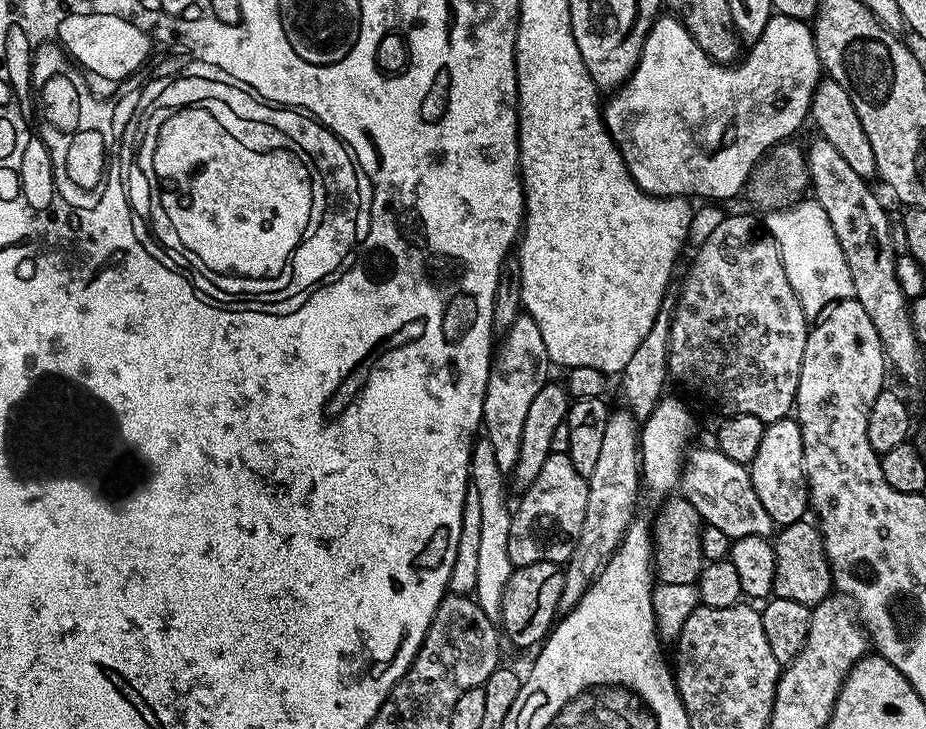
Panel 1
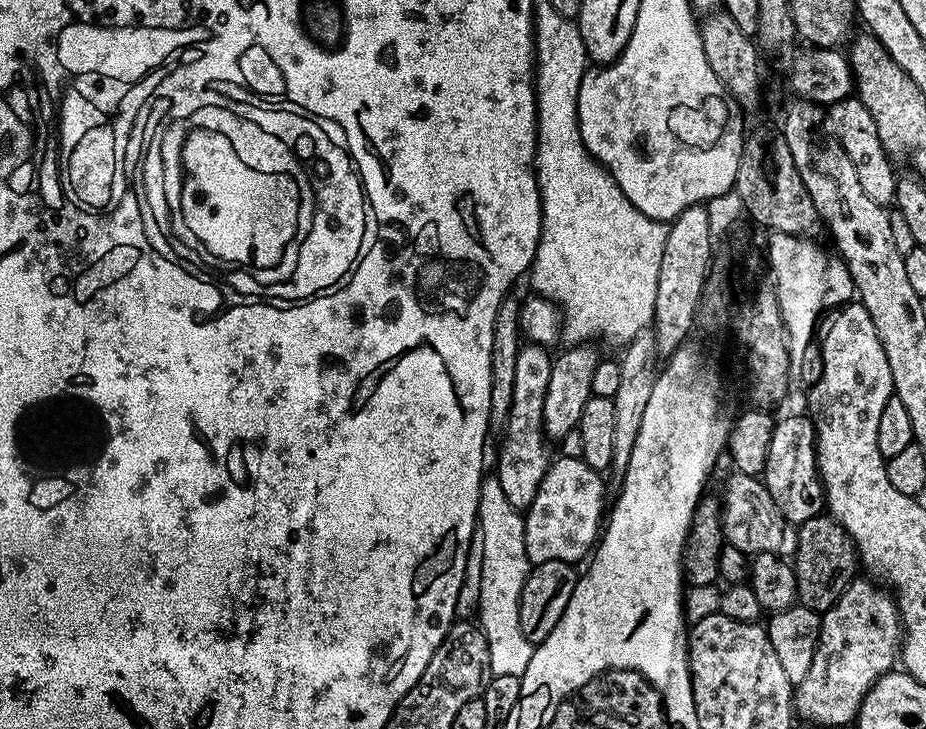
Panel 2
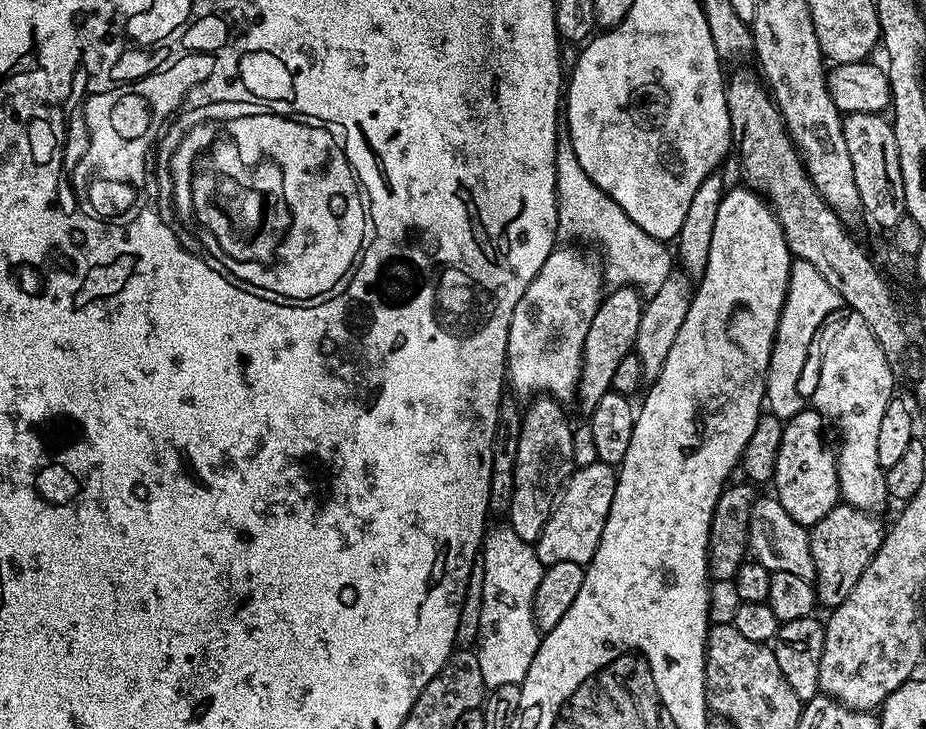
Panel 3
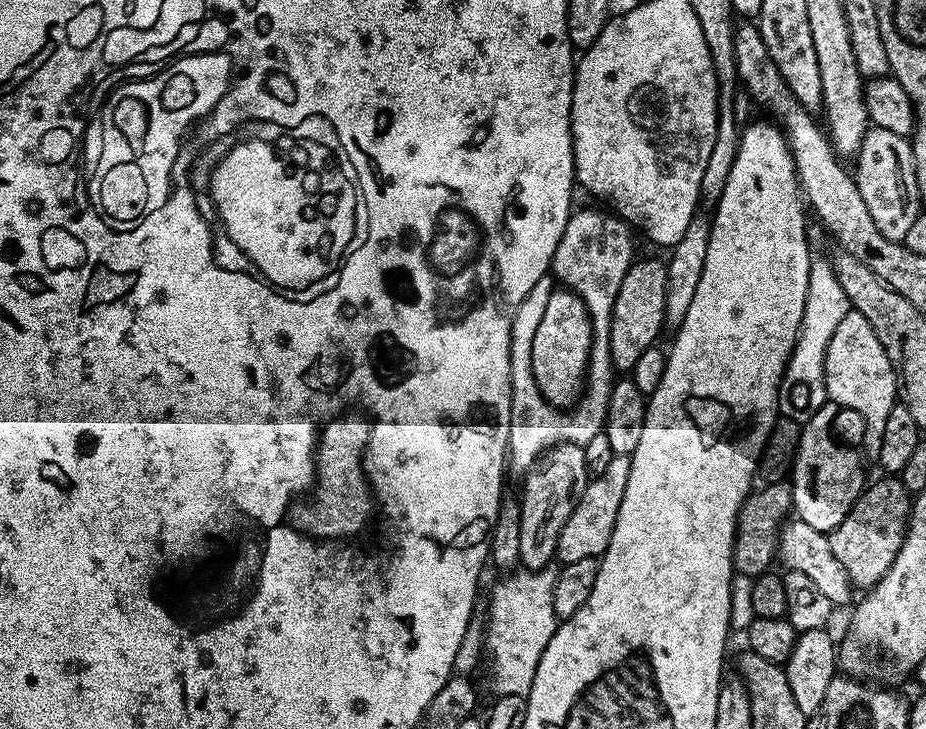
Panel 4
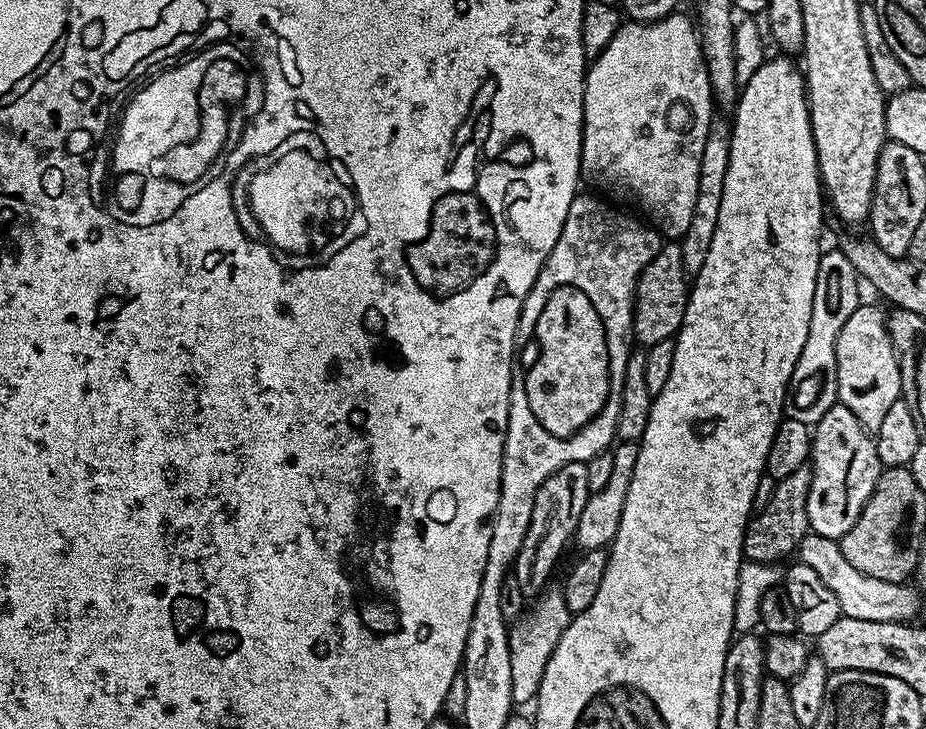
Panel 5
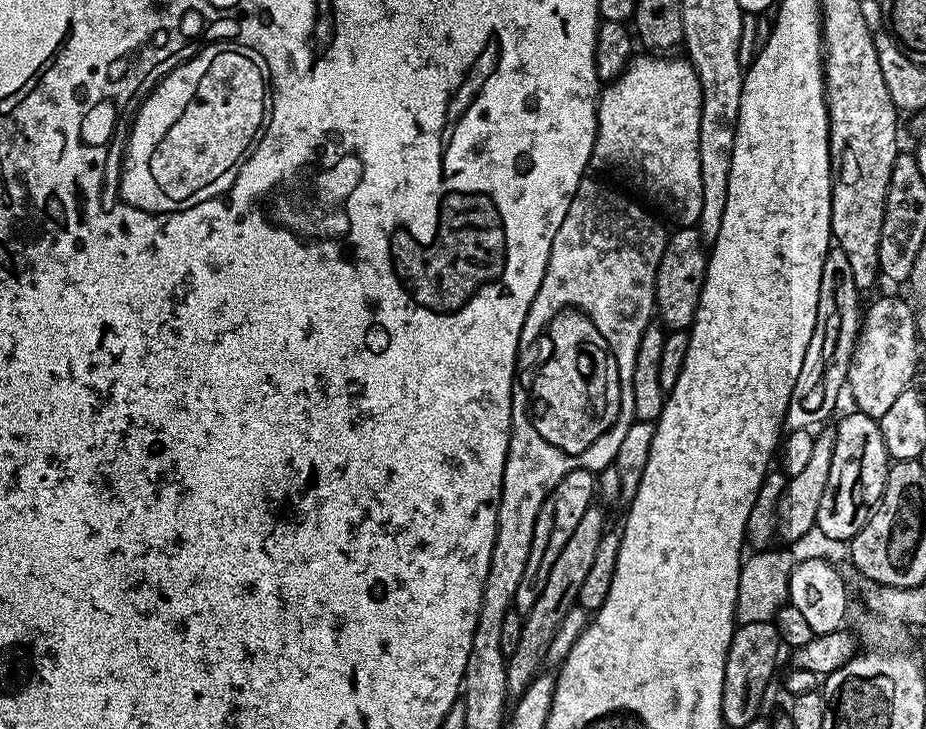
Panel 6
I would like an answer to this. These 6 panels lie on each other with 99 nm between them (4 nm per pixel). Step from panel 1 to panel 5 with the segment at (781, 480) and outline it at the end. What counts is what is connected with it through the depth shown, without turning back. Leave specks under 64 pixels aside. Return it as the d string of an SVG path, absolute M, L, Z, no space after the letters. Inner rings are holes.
M837 402L834 406L830 406L830 410L826 410L826 414L822 414L820 420L815 421L810 467L812 481L806 498L808 527L813 533L838 542L846 534L846 530L850 530L850 526L858 522L858 514L862 514L862 510L867 506L868 499L872 497L872 491L882 471L875 439L868 429L863 428L858 422L858 418L854 418L854 414L846 405Z

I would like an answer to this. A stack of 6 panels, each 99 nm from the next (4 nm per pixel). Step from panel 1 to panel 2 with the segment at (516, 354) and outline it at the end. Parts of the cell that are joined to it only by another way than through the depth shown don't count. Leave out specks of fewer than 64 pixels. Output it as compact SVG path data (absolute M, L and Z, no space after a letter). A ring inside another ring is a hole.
M525 343L518 354L518 367L514 373L514 402L510 406L508 432L500 442L494 475L502 484L503 493L511 506L527 510L538 494L538 486L548 473L549 441L544 434L542 406L546 403L546 390L550 387L553 357L543 344Z

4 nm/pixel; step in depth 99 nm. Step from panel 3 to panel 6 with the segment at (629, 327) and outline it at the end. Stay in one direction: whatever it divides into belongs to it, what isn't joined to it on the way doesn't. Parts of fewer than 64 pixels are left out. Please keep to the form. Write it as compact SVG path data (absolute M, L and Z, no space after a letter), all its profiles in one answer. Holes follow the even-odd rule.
M677 227L668 238L668 245L662 254L656 279L656 312L663 327L668 330L691 329L698 302L702 298L702 286L708 269L708 252L699 227Z

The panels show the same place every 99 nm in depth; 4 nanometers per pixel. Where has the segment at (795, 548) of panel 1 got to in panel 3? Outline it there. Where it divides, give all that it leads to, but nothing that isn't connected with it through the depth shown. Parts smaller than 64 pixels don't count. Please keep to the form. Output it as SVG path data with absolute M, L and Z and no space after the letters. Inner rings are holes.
M837 506L830 510L830 514L826 514L826 518L822 518L810 529L810 550L819 573L814 581L816 598L823 607L825 604L825 609L838 607L848 591L856 585L856 576L852 574L848 576L852 563L855 560L867 562L876 553L882 531L880 532L879 526L868 516L871 515L859 508Z

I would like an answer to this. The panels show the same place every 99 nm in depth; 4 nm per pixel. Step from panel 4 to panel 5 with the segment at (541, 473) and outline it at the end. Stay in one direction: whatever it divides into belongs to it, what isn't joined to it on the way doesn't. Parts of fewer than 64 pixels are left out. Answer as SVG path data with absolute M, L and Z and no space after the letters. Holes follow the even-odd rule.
M587 463L567 464L542 486L538 486L538 494L534 498L534 514L530 514L530 526L526 530L526 542L522 542L522 550L516 556L514 573L518 578L519 589L525 598L536 598L549 587L548 579L560 560L567 544L573 543L578 518L582 518L582 506L586 506L590 495L588 488L588 467Z

